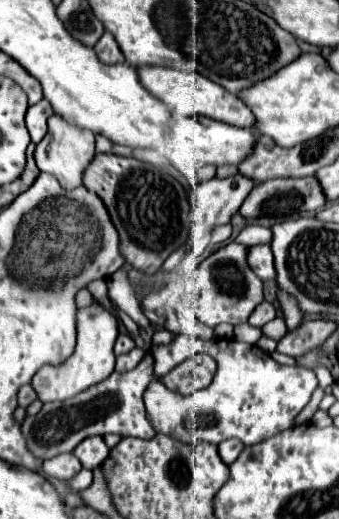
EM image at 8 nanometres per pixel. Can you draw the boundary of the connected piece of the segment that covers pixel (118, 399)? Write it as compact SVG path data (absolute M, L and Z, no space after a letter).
M144 357L132 371L128 373L112 373L102 383L82 391L80 395L58 401L58 403L46 403L42 411L36 417L24 419L24 437L30 445L30 451L36 457L50 459L60 453L70 453L80 441L92 435L106 435L106 433L118 433L122 437L140 437L140 439L152 439L156 435L156 429L152 427L146 405L144 405L144 391L148 383L154 379L152 369L152 357Z

